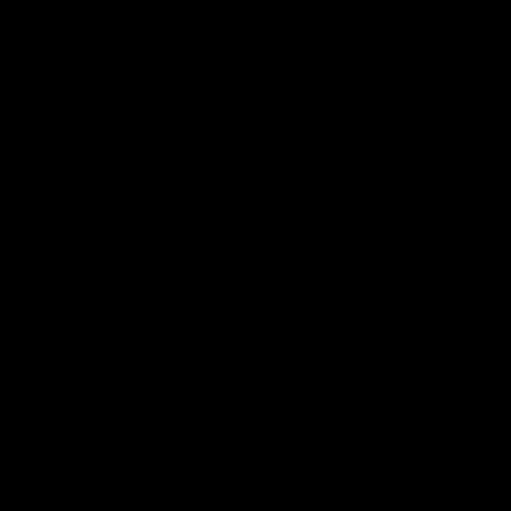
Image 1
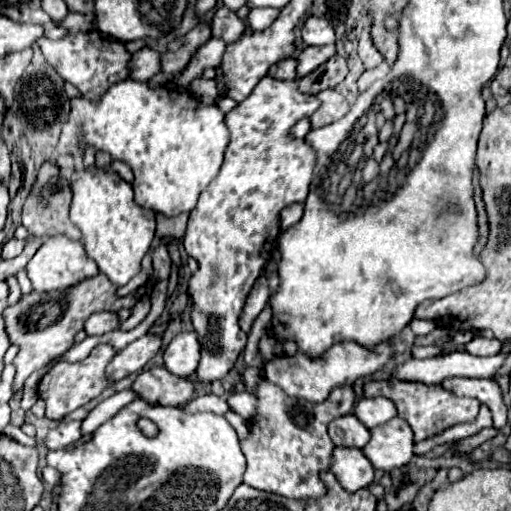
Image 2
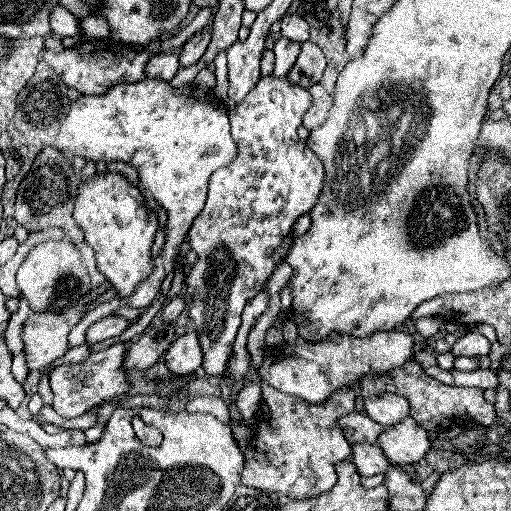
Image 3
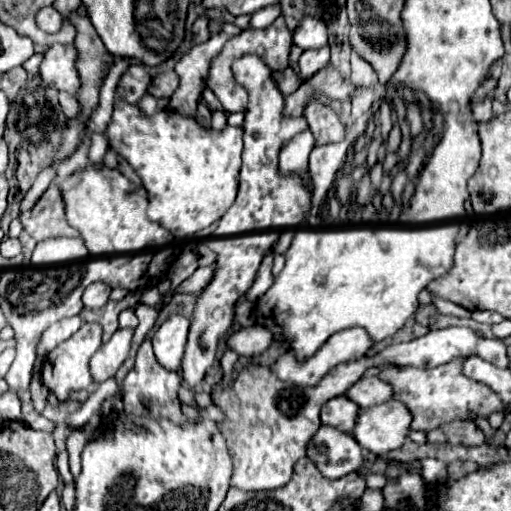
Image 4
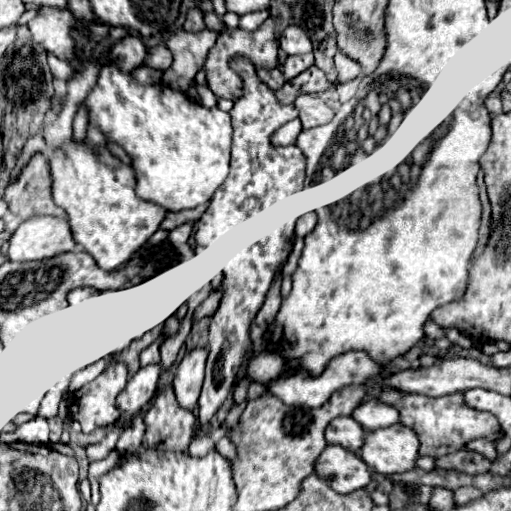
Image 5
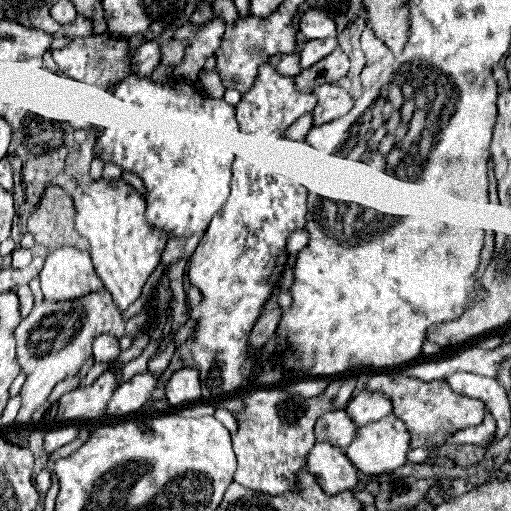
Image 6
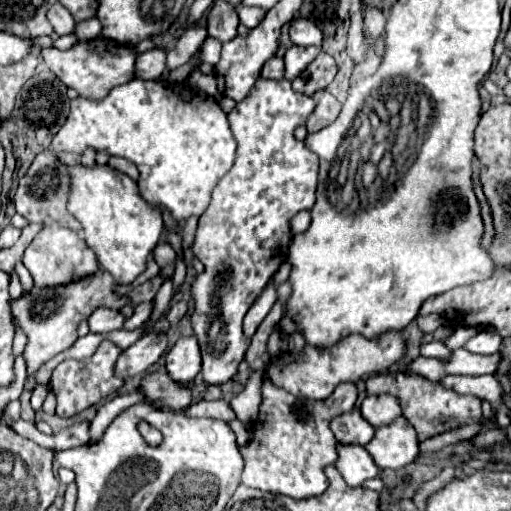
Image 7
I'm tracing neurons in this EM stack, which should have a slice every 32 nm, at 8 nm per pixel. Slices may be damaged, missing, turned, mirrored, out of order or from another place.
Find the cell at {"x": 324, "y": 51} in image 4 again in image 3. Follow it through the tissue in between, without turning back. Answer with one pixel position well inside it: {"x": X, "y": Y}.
{"x": 285, "y": 53}

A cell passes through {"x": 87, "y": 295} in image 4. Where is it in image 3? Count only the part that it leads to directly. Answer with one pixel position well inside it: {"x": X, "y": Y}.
{"x": 104, "y": 329}

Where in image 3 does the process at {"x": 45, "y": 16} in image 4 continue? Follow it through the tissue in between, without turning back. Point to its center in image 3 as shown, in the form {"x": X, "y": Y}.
{"x": 64, "y": 24}

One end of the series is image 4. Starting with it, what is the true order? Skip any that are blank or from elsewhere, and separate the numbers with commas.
4, 5, 6, 2, 7, 3

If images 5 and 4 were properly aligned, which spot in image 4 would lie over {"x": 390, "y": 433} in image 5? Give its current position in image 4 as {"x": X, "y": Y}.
{"x": 385, "y": 411}

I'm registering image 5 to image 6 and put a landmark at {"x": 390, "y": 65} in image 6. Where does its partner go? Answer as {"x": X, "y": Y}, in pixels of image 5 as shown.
{"x": 365, "y": 78}

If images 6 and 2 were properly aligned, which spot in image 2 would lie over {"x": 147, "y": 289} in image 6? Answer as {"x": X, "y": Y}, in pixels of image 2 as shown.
{"x": 145, "y": 263}

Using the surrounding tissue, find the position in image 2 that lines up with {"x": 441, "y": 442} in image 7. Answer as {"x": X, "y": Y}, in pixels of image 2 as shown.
{"x": 438, "y": 441}

